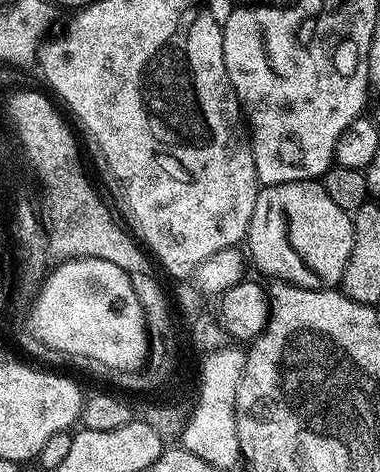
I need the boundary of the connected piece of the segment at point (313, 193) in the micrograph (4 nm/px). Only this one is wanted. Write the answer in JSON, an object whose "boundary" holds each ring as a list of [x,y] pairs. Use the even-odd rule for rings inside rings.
{"boundary":[[[319,180],[315,181],[295,181],[294,183],[284,183],[282,185],[265,185],[261,188],[260,194],[256,197],[254,203],[254,215],[250,219],[250,227],[248,228],[248,236],[246,238],[246,253],[264,273],[269,273],[269,278],[280,281],[288,281],[291,285],[297,285],[303,289],[335,289],[343,282],[344,272],[346,271],[346,263],[352,254],[354,247],[354,227],[352,226],[353,214],[330,199],[330,195],[324,190],[323,184]]]}

